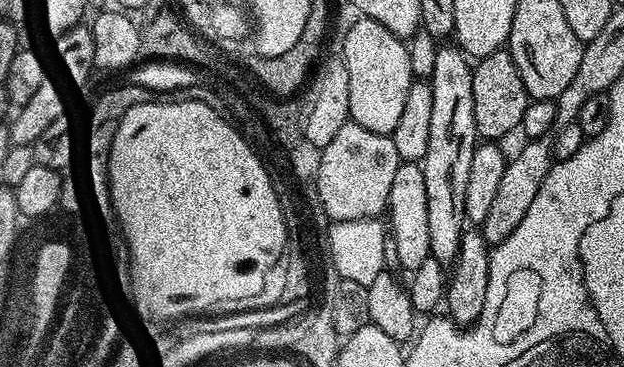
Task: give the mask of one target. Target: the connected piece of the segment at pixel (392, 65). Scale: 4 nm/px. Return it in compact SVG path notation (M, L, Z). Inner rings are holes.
M364 16L357 20L351 23L346 38L340 43L350 80L350 116L360 127L368 127L368 131L390 135L396 123L400 123L410 84L416 80L410 66L410 51L407 42L384 23Z

